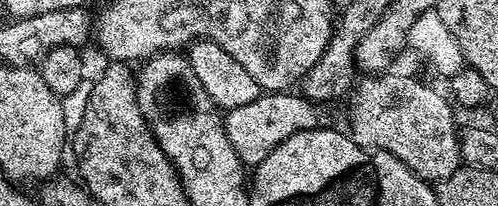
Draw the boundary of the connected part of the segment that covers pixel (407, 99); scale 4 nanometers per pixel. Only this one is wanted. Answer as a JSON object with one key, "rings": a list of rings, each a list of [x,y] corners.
{"rings":[[[394,74],[371,75],[353,88],[349,130],[361,147],[392,153],[412,173],[437,185],[463,166],[460,131],[454,128],[455,108],[436,88],[410,75]]]}

